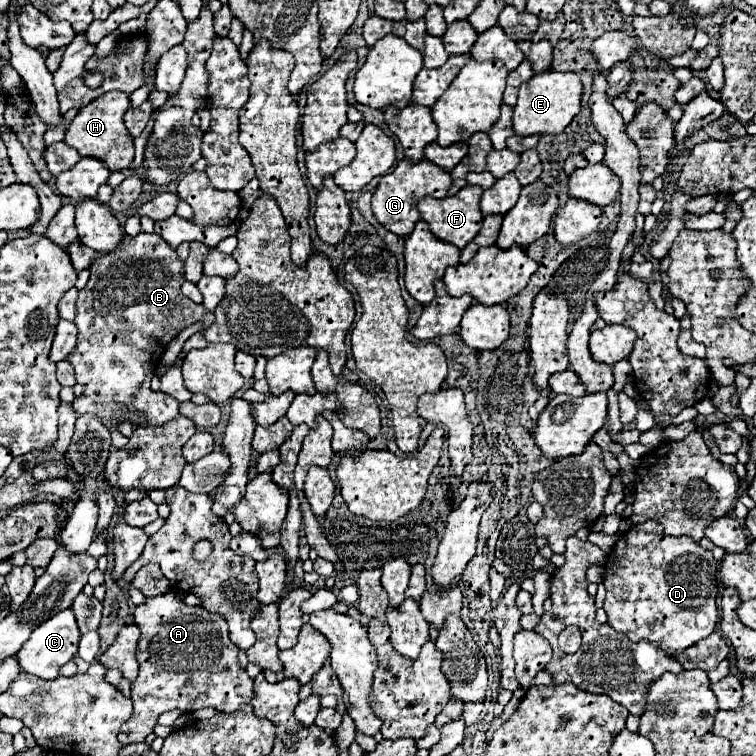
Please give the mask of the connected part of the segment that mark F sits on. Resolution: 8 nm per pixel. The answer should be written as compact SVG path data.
M465 186L455 196L447 196L447 198L441 198L441 200L427 196L427 198L417 202L417 210L421 214L421 220L429 224L429 230L435 238L449 242L449 244L455 244L457 248L463 248L481 230L481 224L483 224L483 214L479 210L481 194L483 194L481 188Z

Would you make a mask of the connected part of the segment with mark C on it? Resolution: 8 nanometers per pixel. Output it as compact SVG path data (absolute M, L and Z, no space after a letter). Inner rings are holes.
M69 610L55 614L53 618L45 620L39 628L33 630L31 638L21 646L17 652L17 662L21 666L21 672L27 672L31 676L37 676L41 680L55 680L59 678L59 668L67 664L75 654L77 654L77 644L79 644L79 628L75 624L75 616Z

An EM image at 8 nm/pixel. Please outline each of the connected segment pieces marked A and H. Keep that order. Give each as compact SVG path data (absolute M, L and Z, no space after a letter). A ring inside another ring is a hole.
M161 594L145 598L133 612L141 630L137 644L139 676L131 686L133 714L119 730L121 744L145 742L157 726L159 714L179 708L195 712L199 708L215 708L217 712L235 712L241 704L253 700L253 680L239 664L239 648L229 640L227 620L211 614L203 606L187 606L177 594Z
M111 90L109 94L95 98L95 102L79 110L75 120L69 124L69 130L63 142L73 146L79 152L79 156L91 156L101 160L111 172L129 168L133 160L133 138L123 124L123 116L129 110L129 106L131 106L129 96L119 90Z

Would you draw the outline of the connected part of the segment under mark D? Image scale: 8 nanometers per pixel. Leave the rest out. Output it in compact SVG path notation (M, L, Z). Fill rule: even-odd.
M643 522L631 526L629 532L621 534L609 552L603 584L607 588L605 596L605 612L609 616L607 624L617 632L623 632L631 642L649 640L655 642L665 654L673 656L689 648L691 644L707 638L715 632L719 610L717 610L717 560L711 550L701 548L691 538L673 538L663 534L663 526L659 522Z

